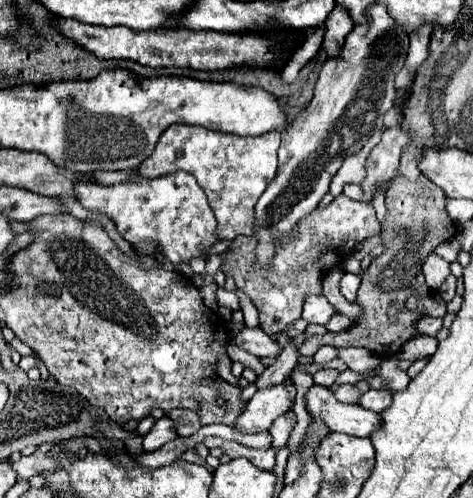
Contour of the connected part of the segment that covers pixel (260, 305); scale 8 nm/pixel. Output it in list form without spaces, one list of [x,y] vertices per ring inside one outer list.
[[[339,194],[331,204],[319,206],[309,212],[289,238],[281,238],[281,246],[277,246],[277,254],[269,264],[269,270],[257,270],[257,236],[241,236],[231,242],[231,246],[221,254],[223,264],[221,270],[225,276],[231,276],[239,290],[253,302],[259,310],[261,330],[269,336],[279,334],[285,326],[293,324],[301,318],[303,302],[311,294],[321,294],[321,284],[325,274],[349,258],[357,244],[365,238],[377,236],[381,232],[381,224],[375,216],[375,208],[365,202],[357,202]]]

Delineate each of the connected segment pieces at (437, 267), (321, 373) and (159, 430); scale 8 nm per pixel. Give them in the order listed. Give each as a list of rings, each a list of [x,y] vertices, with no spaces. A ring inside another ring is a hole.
[[[429,254],[423,262],[423,274],[425,274],[425,282],[431,290],[437,290],[441,286],[441,282],[451,274],[449,270],[449,262],[443,260],[437,254]]]
[[[321,368],[321,370],[317,370],[317,372],[313,374],[313,380],[315,380],[315,384],[319,384],[319,386],[331,386],[331,384],[337,380],[337,374],[339,374],[339,370]]]
[[[163,416],[161,420],[155,422],[155,426],[151,428],[151,432],[143,436],[143,450],[145,452],[155,452],[165,442],[175,440],[175,438],[177,438],[177,434],[173,430],[173,422],[167,416]]]

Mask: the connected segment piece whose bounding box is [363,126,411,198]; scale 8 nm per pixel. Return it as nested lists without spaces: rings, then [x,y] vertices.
[[[399,126],[395,128],[387,128],[383,132],[381,142],[371,150],[369,158],[367,158],[367,178],[363,182],[363,190],[367,198],[373,198],[375,188],[379,188],[381,184],[387,184],[389,180],[393,180],[397,176],[397,168],[399,168],[399,156],[403,152],[403,146],[411,140],[411,134],[401,130]]]

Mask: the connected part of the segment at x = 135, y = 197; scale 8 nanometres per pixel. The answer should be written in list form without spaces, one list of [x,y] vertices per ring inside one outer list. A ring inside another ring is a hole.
[[[175,172],[155,180],[141,178],[139,182],[121,182],[115,186],[91,182],[77,184],[77,200],[87,210],[109,214],[127,242],[137,244],[141,240],[155,240],[173,266],[189,262],[193,256],[205,256],[207,248],[219,240],[215,234],[217,222],[207,196],[197,180],[187,172]]]

